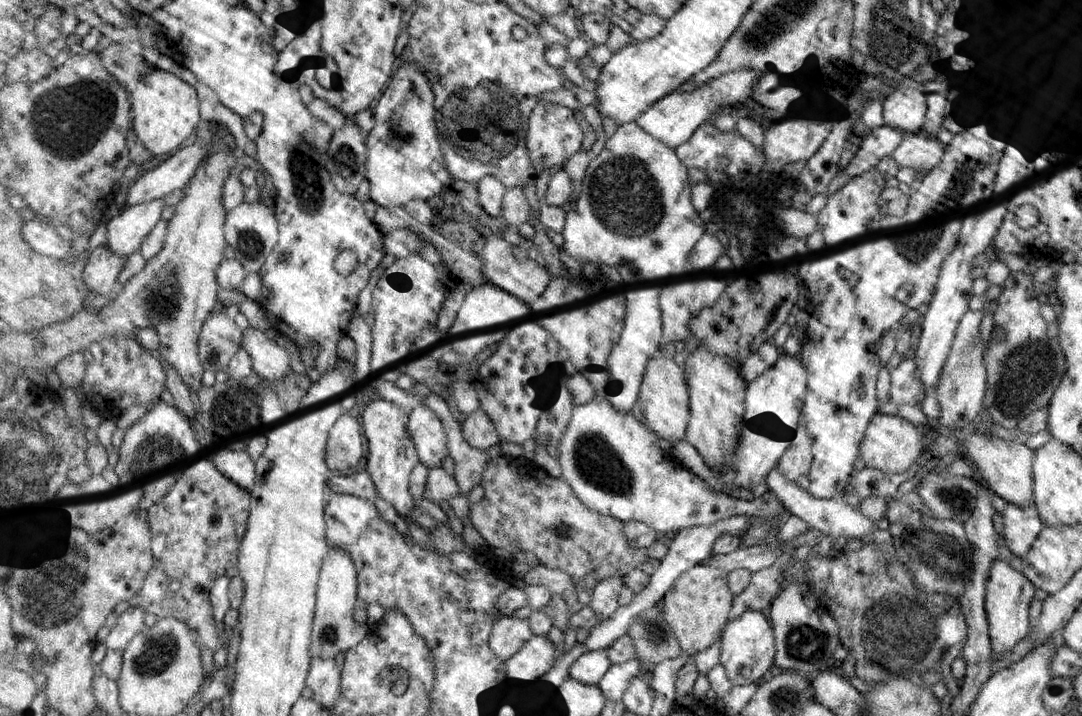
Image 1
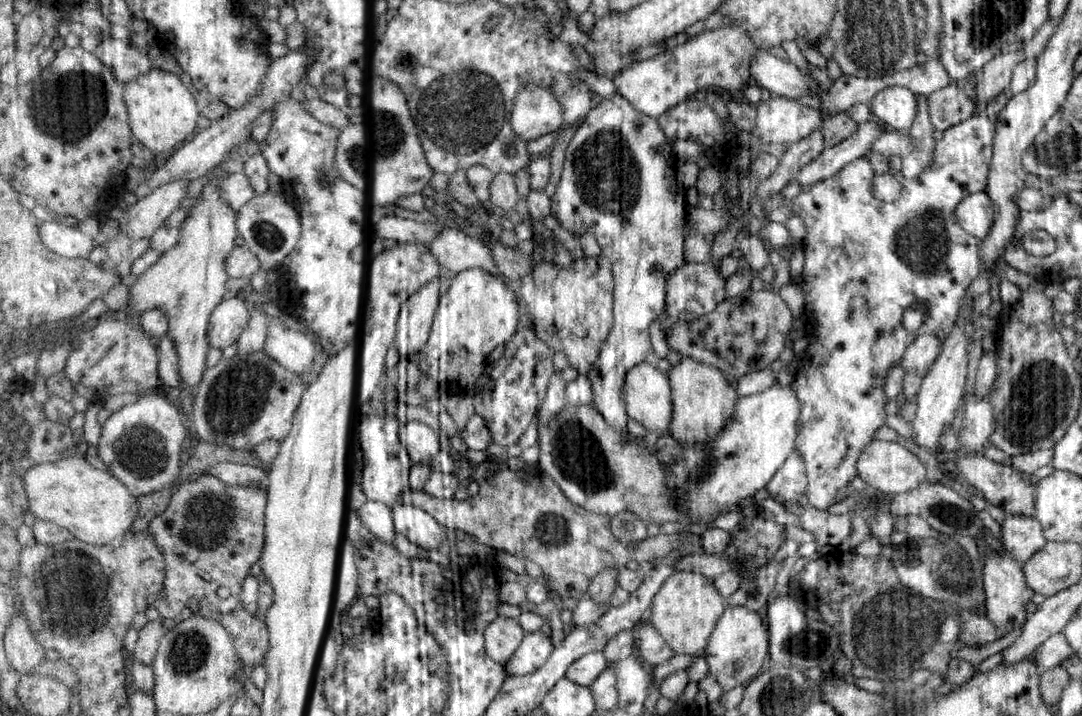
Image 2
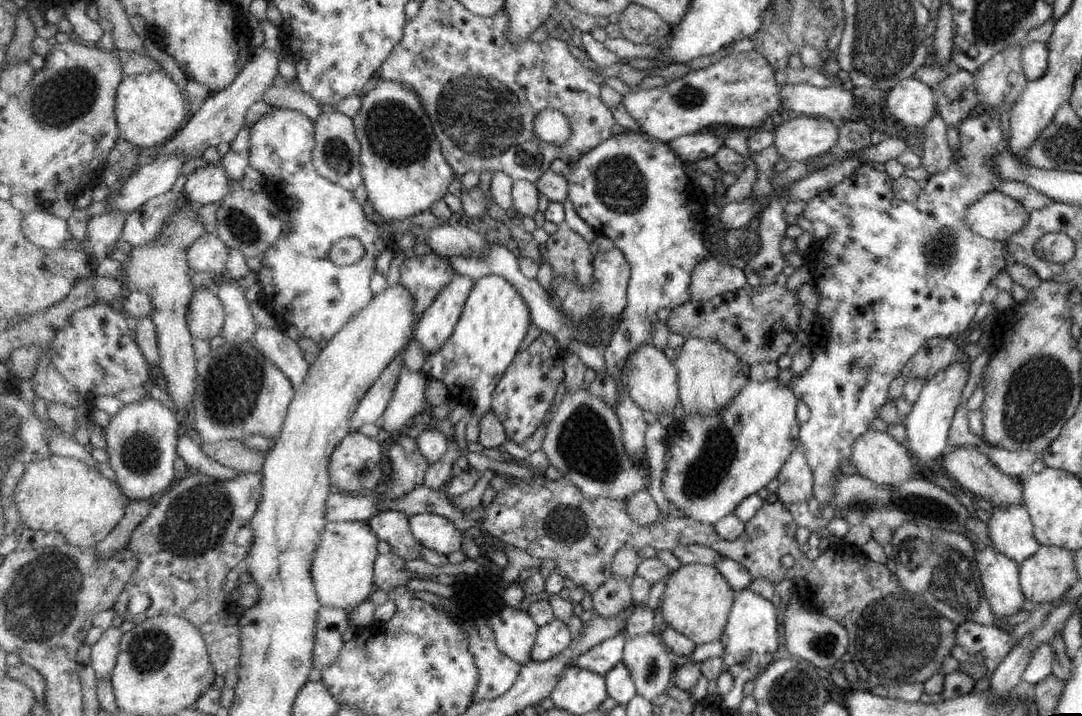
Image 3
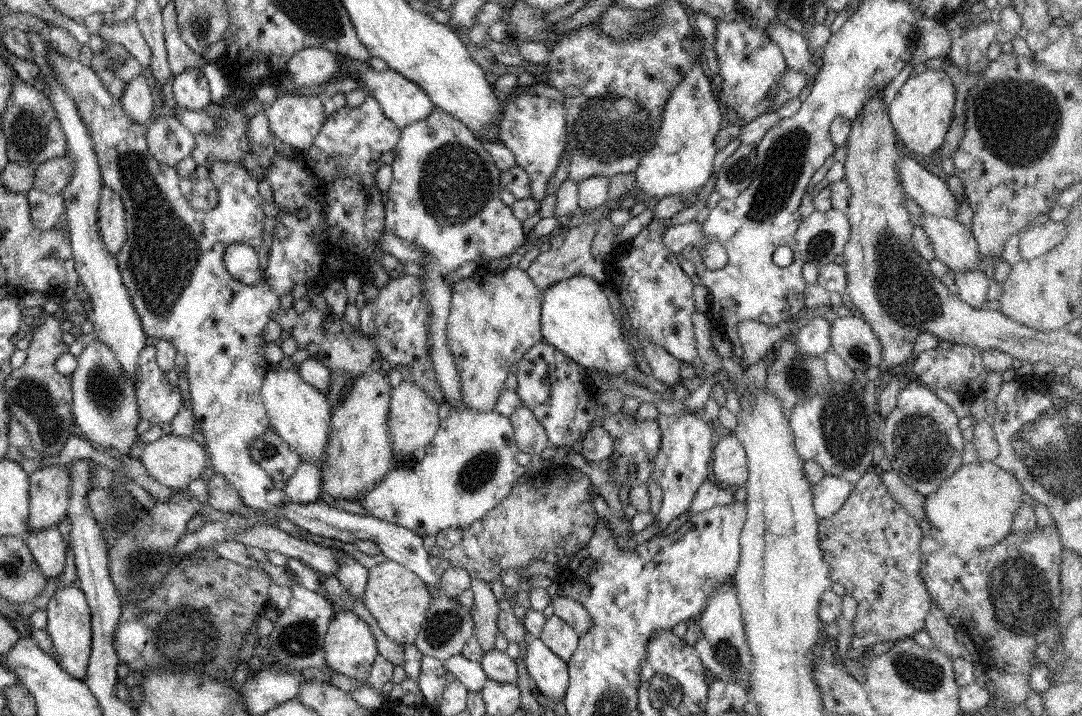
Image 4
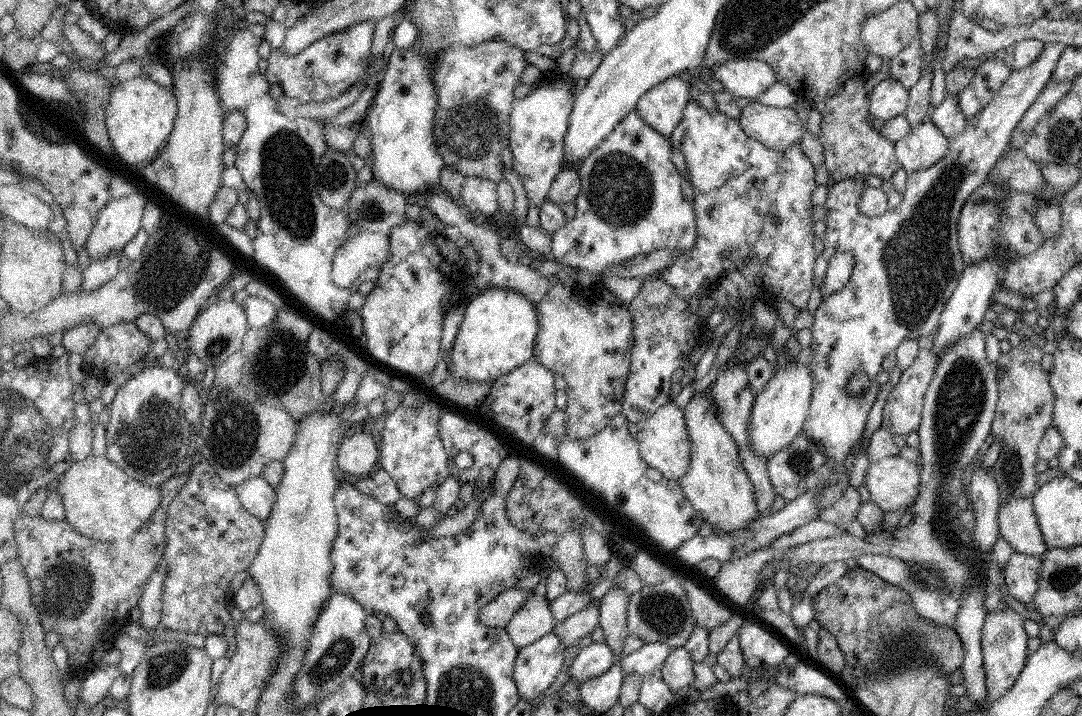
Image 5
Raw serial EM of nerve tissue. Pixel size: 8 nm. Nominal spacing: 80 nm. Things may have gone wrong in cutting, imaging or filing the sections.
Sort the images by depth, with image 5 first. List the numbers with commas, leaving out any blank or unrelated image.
5, 4, 1, 2, 3

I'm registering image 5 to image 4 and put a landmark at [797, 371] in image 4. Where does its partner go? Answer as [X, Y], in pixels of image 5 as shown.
[285, 356]

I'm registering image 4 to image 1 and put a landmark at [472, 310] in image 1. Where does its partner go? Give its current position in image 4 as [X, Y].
[598, 296]

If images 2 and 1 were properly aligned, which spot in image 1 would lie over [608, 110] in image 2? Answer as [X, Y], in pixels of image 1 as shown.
[625, 139]

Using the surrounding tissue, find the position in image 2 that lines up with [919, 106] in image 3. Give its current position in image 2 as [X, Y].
[908, 108]

